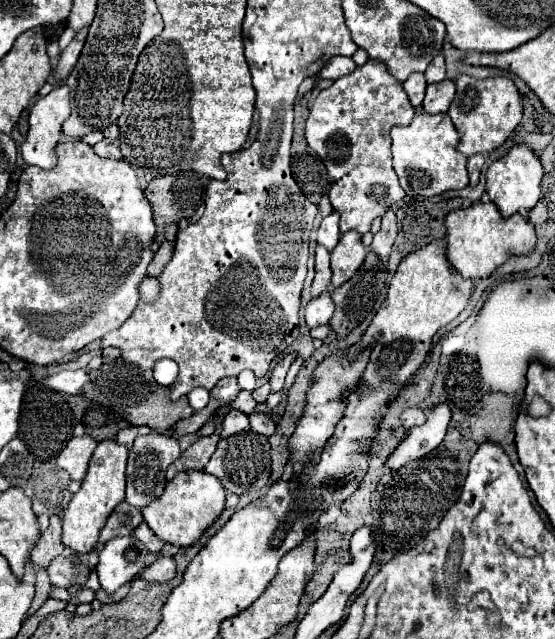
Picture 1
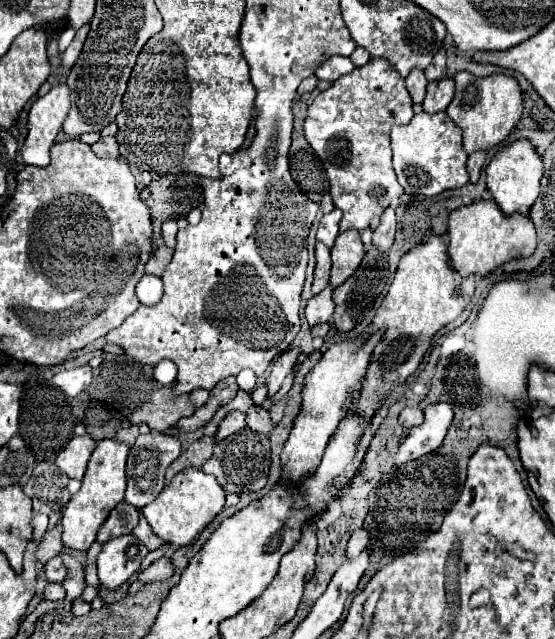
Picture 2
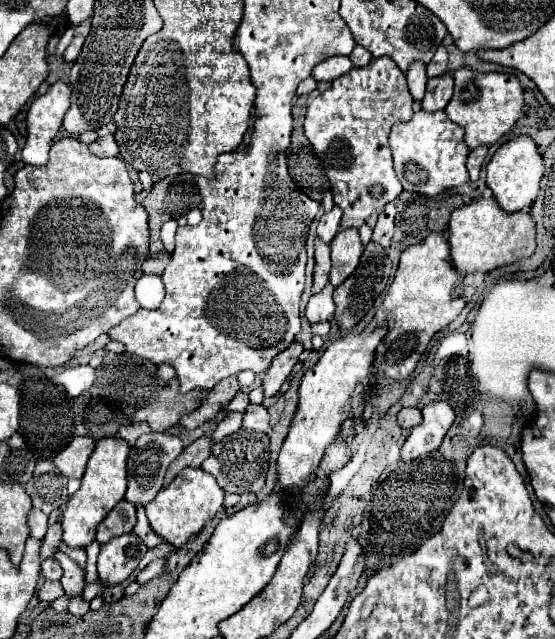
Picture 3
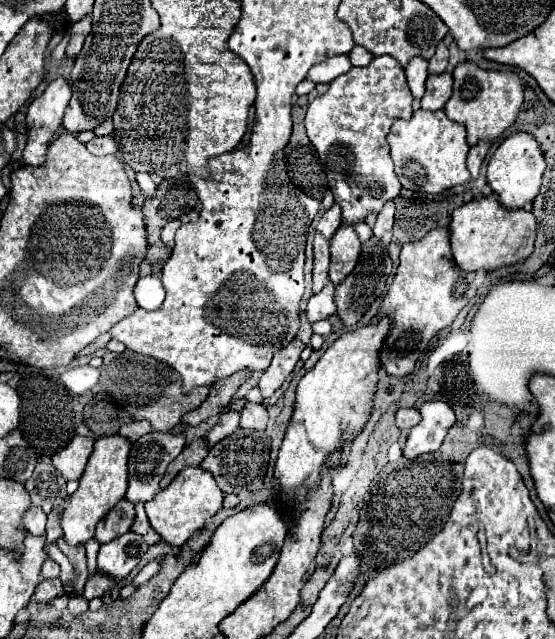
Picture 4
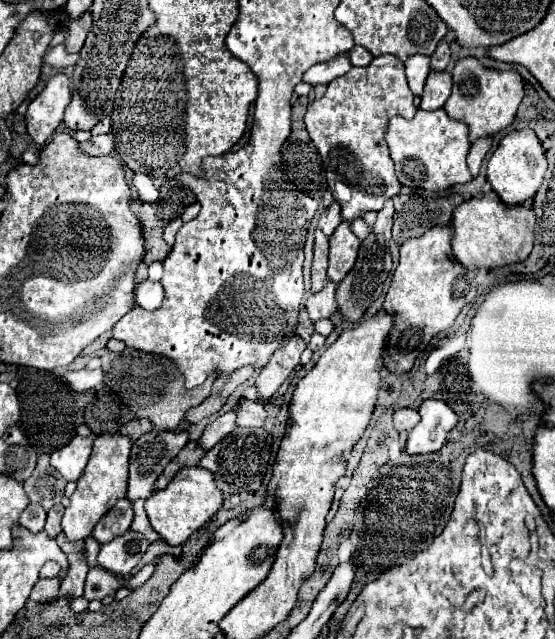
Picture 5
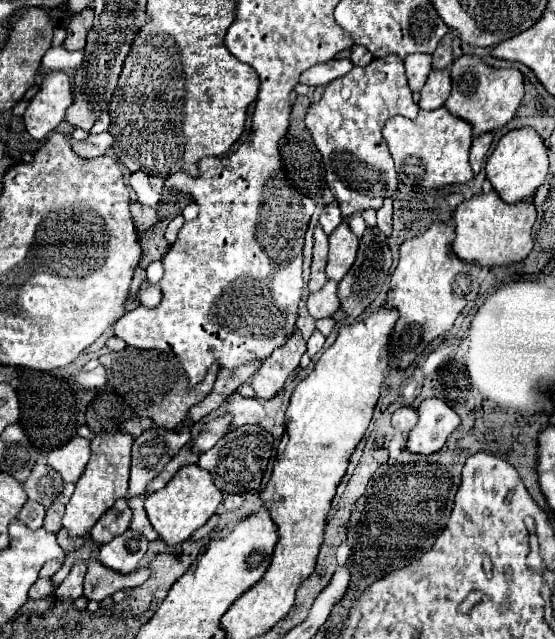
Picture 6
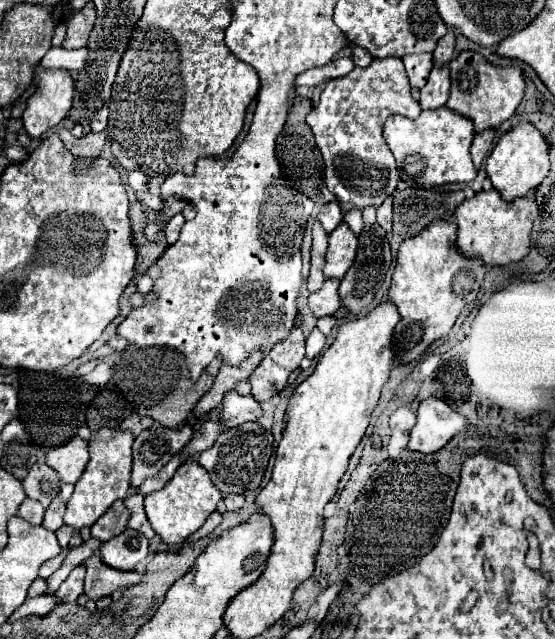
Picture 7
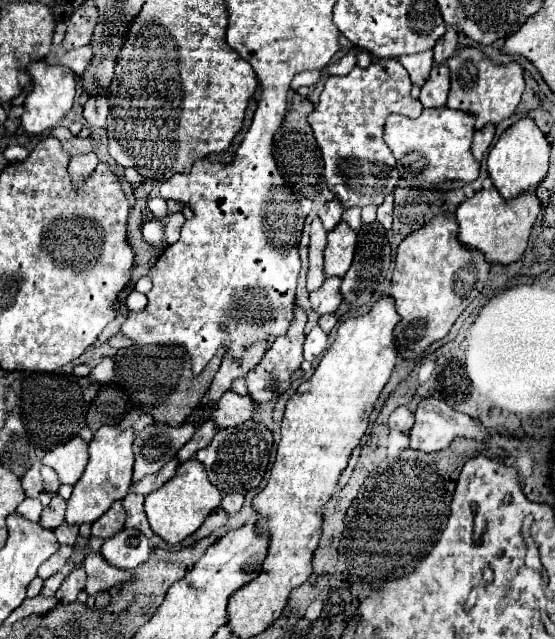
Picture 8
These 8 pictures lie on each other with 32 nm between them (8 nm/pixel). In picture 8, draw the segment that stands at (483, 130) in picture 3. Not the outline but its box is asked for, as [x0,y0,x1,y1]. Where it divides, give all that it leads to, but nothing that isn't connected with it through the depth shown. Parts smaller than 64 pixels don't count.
[446,48,524,130]

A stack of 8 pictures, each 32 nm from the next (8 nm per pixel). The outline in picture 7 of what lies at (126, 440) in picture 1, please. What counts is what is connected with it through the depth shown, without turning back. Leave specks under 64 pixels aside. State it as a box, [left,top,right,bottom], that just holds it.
[120,412,152,436]

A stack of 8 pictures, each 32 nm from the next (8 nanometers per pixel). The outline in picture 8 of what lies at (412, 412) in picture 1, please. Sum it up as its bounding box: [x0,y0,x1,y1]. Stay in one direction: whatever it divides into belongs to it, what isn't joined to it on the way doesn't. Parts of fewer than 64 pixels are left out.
[390,406,414,432]

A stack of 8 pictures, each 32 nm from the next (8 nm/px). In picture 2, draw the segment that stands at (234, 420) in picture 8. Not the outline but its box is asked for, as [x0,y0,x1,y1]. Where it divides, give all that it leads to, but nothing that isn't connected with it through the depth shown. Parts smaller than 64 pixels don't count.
[246,406,274,434]

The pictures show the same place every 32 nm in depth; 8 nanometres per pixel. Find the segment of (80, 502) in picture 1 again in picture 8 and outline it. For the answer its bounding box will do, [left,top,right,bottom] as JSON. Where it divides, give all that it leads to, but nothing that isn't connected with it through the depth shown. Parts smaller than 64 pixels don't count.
[66,426,134,524]

